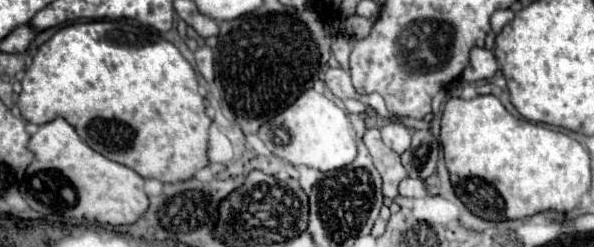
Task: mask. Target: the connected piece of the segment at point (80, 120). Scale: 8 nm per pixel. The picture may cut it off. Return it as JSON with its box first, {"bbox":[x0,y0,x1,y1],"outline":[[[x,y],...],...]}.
{"bbox":[17,19,211,183],"outline":[[[119,19],[119,21],[92,20],[89,23],[67,25],[67,27],[59,29],[47,43],[43,43],[39,47],[37,55],[33,57],[31,67],[25,71],[21,87],[23,89],[19,93],[17,107],[19,107],[25,121],[35,123],[35,125],[45,125],[45,123],[49,123],[49,121],[53,121],[57,117],[63,117],[81,135],[81,139],[85,139],[85,143],[89,143],[89,147],[93,147],[97,153],[105,155],[107,159],[137,171],[145,179],[159,179],[161,183],[177,183],[177,181],[191,179],[199,169],[209,165],[207,145],[209,145],[211,119],[205,113],[205,97],[199,93],[197,73],[191,67],[191,63],[179,53],[179,49],[173,43],[169,43],[167,39],[163,39],[163,35],[159,35],[153,27],[141,25],[141,23],[131,21],[131,19]]]}

